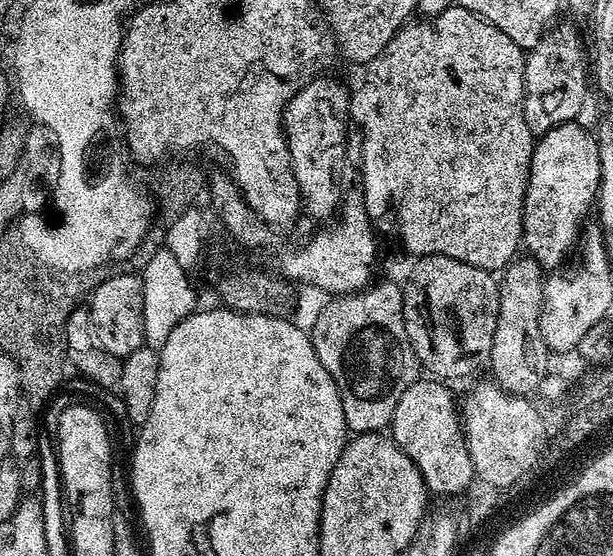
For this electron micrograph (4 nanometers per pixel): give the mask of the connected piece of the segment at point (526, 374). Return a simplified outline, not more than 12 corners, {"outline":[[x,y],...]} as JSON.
{"outline":[[518,256],[499,278],[487,366],[532,395],[551,366],[541,334],[546,271]]}

